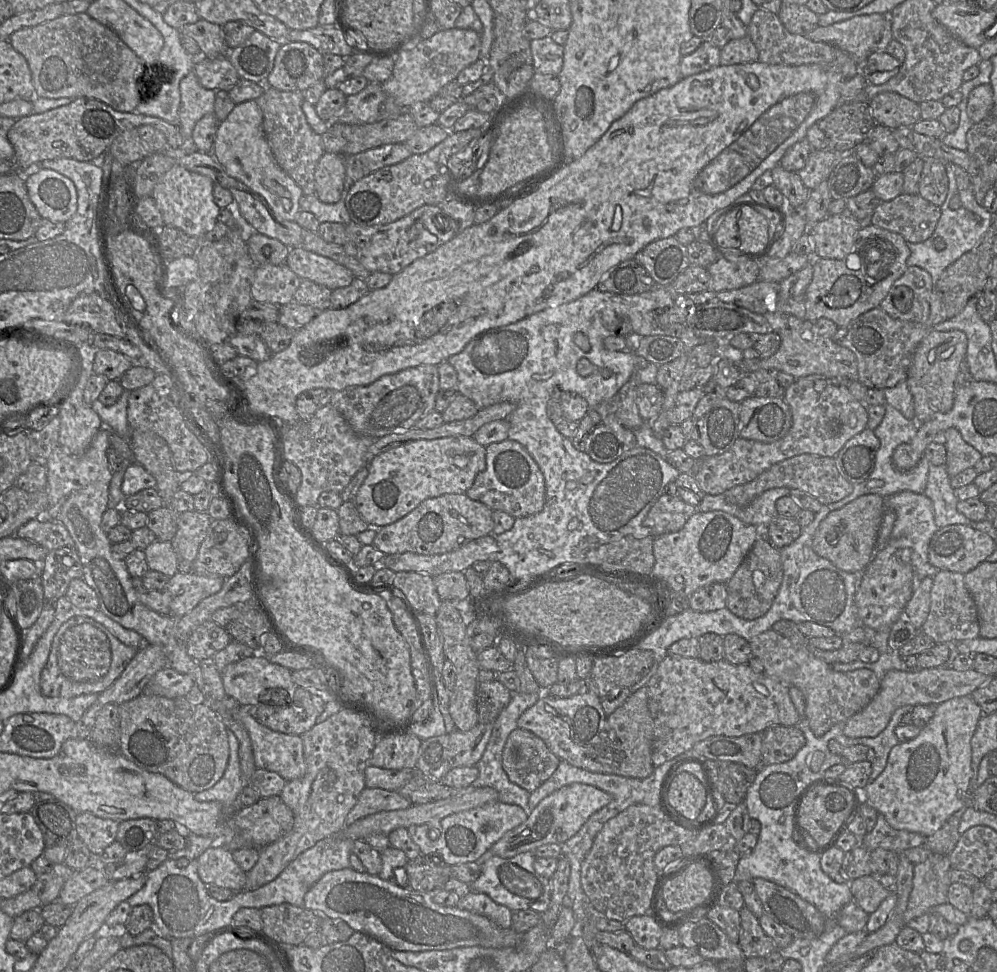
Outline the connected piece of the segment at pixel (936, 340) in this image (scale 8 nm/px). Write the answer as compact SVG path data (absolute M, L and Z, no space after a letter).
M951 330L931 331L927 334L912 358L905 382L912 394L917 423L923 423L936 414L949 412L954 405L955 380L960 364L966 359L967 337L964 332Z

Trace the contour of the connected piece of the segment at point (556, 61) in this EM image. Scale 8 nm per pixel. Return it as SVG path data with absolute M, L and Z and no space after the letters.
M552 36L531 40L530 44L535 72L558 76L563 67L564 46L556 43Z

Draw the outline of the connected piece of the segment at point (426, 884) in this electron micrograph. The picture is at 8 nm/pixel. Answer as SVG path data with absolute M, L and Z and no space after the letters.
M419 855L406 864L409 888L418 892L432 893L441 890L449 878L452 868L446 863L436 863L430 857Z

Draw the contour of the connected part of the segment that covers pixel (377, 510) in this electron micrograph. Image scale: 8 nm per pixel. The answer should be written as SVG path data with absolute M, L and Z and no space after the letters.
M463 435L409 441L371 459L368 475L359 488L354 504L373 528L394 523L422 501L444 494L463 494L476 475L486 468L486 448L473 437Z

